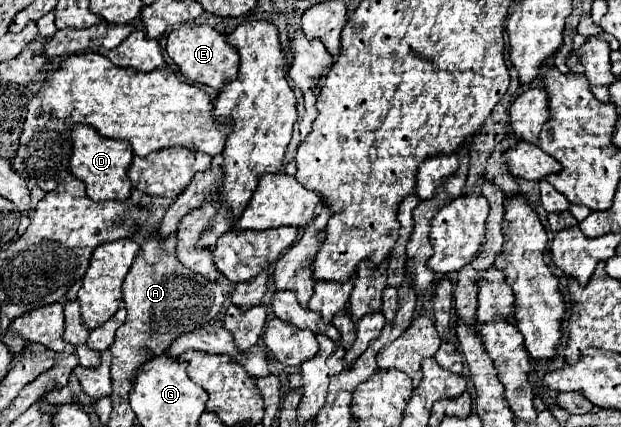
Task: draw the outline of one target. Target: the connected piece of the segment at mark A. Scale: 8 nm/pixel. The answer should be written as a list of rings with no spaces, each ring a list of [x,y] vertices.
[[[176,233],[166,239],[168,241],[160,261],[148,263],[144,259],[144,251],[140,251],[122,285],[122,301],[128,315],[124,325],[116,331],[114,343],[110,345],[112,397],[116,397],[116,403],[128,401],[136,371],[150,357],[148,353],[142,353],[142,349],[152,351],[152,357],[162,355],[178,335],[208,325],[224,303],[224,291],[218,281],[208,281],[206,277],[200,277],[198,273],[192,273],[180,265],[176,259]]]

